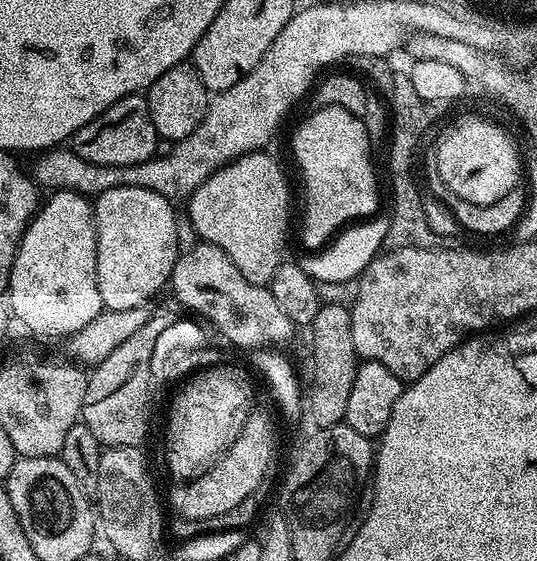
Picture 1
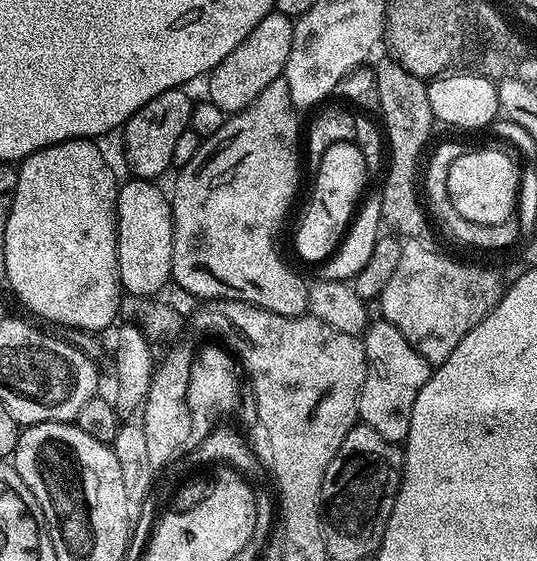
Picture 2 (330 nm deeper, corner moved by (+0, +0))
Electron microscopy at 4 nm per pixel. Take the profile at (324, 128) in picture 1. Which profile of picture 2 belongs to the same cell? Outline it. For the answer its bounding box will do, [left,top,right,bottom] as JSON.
[296,140,369,265]

